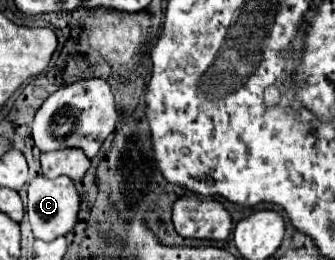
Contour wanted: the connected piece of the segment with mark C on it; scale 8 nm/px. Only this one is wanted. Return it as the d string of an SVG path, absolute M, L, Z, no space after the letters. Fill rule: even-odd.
M40 175L28 185L28 219L36 239L54 241L58 237L66 237L78 221L78 211L80 211L80 197L70 179L66 177L46 179L44 175Z

